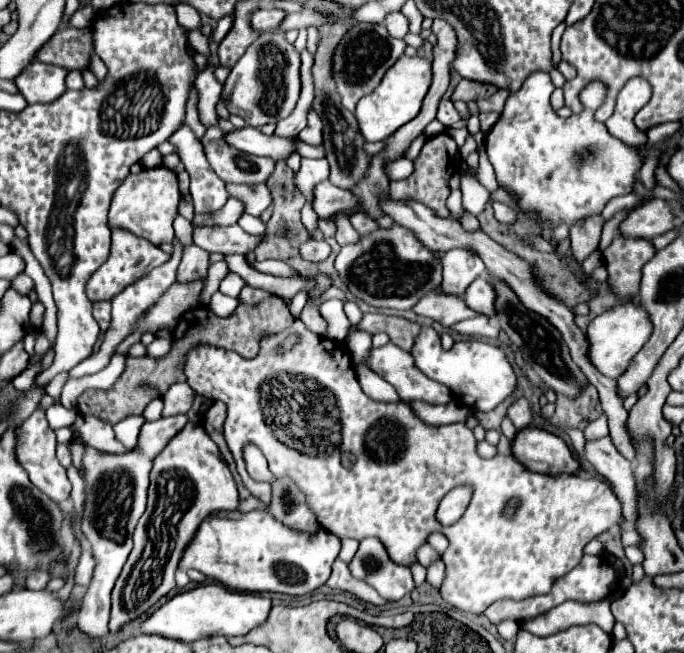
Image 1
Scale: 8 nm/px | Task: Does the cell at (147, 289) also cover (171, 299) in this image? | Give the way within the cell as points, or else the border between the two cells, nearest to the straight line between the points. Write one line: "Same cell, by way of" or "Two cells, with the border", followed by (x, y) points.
Two cells, with the border (132, 332), (138, 318), (143, 316), (144, 312), (149, 311), (153, 307), (154, 302), (174, 282), (177, 282)

